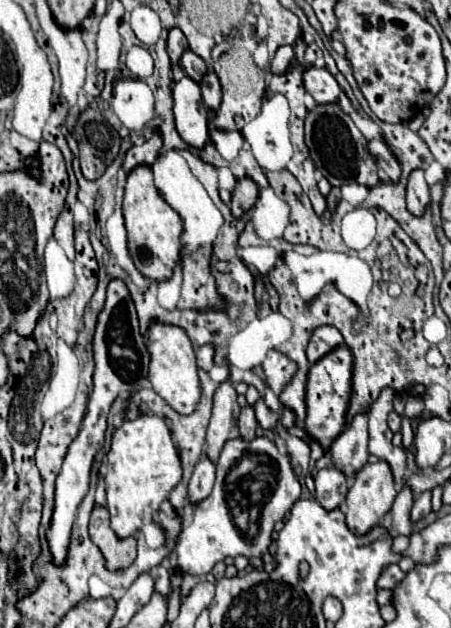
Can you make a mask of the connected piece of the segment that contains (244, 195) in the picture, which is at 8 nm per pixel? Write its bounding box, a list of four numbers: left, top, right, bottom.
[230,176,258,218]

